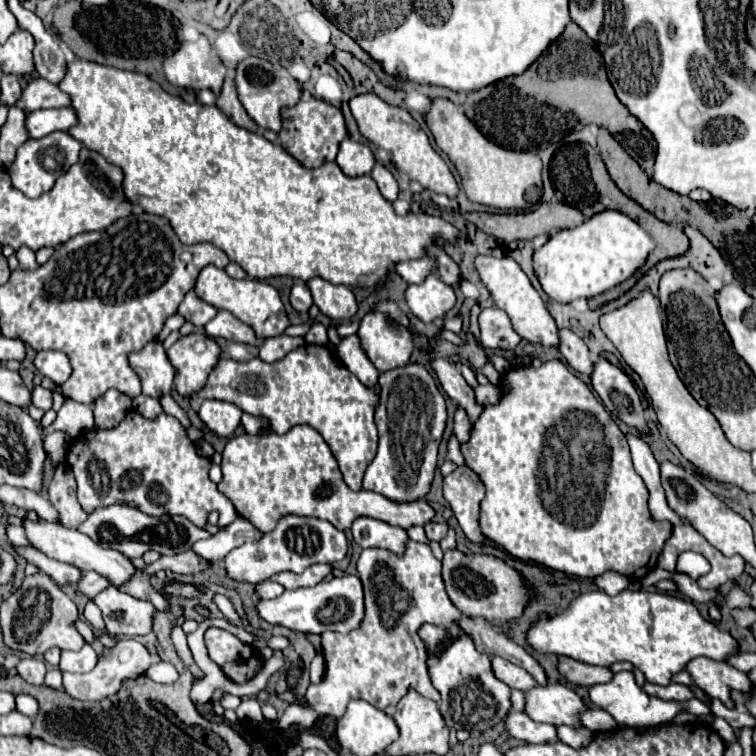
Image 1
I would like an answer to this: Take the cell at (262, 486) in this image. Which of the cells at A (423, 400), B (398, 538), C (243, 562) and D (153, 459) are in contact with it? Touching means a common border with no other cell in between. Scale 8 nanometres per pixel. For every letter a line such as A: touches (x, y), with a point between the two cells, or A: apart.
A: touches (389, 498)
B: touches (377, 519)
C: touches (308, 516)
D: touches (228, 498)

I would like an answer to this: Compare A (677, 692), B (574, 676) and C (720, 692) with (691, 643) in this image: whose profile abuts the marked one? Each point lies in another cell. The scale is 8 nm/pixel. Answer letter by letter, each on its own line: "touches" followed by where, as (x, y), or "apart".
A: touches (657, 684)
B: touches (583, 661)
C: touches (704, 656)

